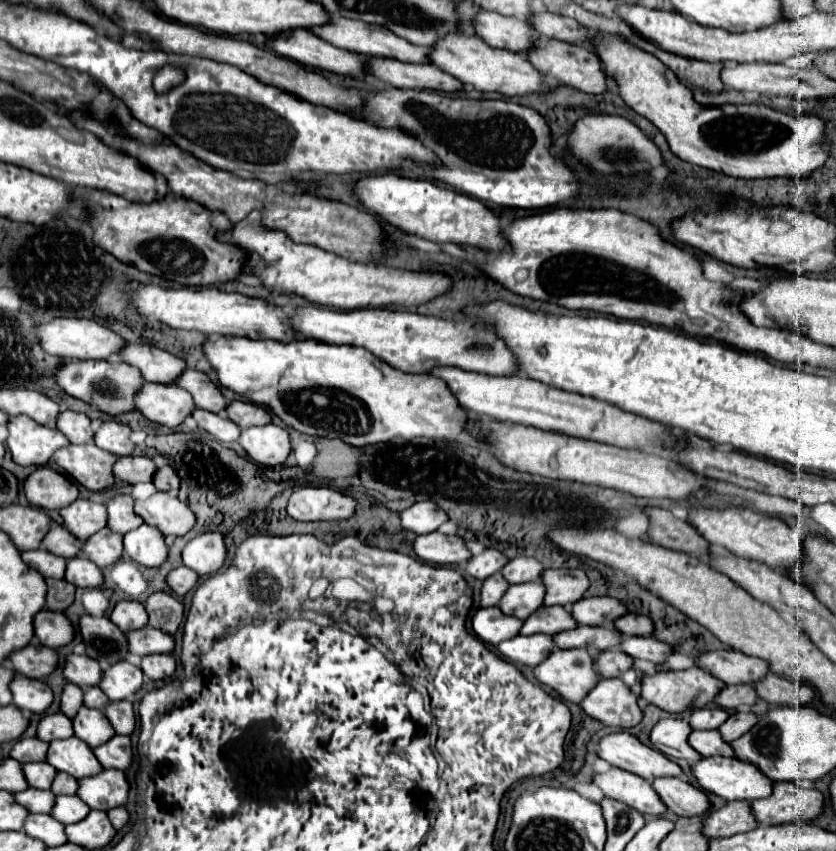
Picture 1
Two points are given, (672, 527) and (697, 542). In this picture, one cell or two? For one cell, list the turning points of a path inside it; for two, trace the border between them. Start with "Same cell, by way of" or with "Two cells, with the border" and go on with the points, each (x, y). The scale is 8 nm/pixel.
Same cell, by way of (682, 536)

